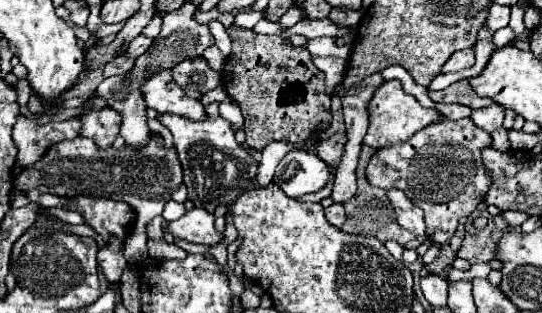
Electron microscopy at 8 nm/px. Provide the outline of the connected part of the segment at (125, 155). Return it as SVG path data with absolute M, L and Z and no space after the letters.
M151 135L151 141L143 149L123 147L121 151L109 147L107 151L99 151L89 137L65 139L47 149L47 153L33 165L25 169L25 177L29 183L21 183L19 189L37 189L39 193L51 193L59 197L101 197L129 203L135 213L135 235L125 239L123 255L127 263L141 263L147 259L147 235L145 225L161 215L165 203L171 199L173 191L181 185L183 173L181 163L177 159L175 149L165 149L163 141Z

